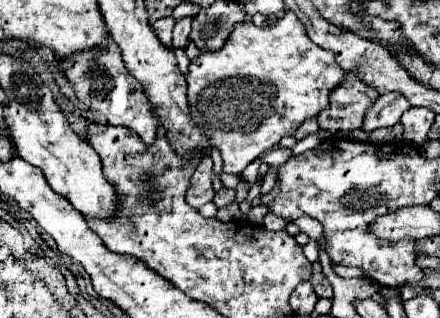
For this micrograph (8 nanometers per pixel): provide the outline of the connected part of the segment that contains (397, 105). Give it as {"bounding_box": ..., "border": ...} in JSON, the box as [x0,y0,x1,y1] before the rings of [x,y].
{"bounding_box":[363,92,411,132],"border":[[[389,92],[389,94],[381,94],[377,98],[377,102],[373,104],[373,108],[369,108],[369,112],[365,114],[365,122],[363,122],[363,130],[371,132],[375,128],[383,128],[383,126],[393,126],[399,122],[401,114],[409,108],[411,104],[399,94],[399,92]]]}

